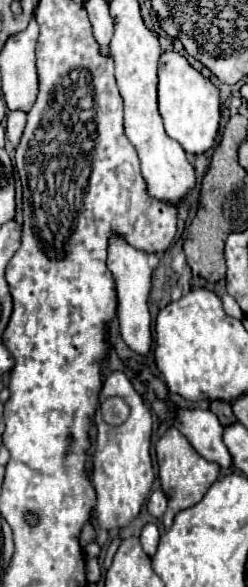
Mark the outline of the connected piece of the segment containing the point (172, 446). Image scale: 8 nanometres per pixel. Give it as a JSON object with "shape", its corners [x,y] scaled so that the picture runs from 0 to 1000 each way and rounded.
{"shape":[[[690,726],[690,729],[657,739],[657,746],[637,750],[625,756],[625,770],[633,777],[641,818],[649,818],[657,838],[665,838],[673,852],[681,852],[681,865],[673,865],[673,872],[665,872],[665,879],[657,879],[657,896],[665,896],[665,903],[673,903],[673,899],[698,893],[698,879],[706,879],[722,869],[794,859],[794,855],[827,845],[827,838],[843,835],[843,828],[883,814],[891,797],[883,797],[883,790],[810,780],[810,777],[778,767],[778,760],[762,756],[762,750],[754,750],[714,729],[698,729],[698,726]]]}

